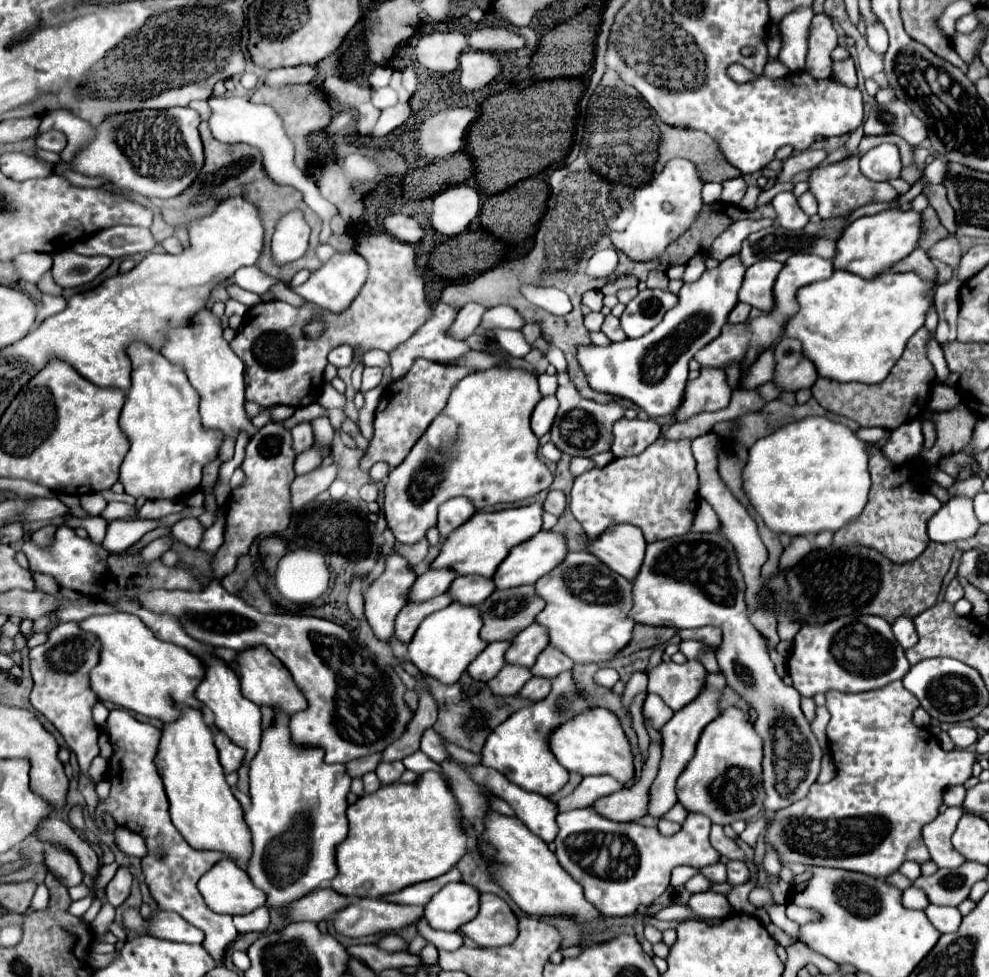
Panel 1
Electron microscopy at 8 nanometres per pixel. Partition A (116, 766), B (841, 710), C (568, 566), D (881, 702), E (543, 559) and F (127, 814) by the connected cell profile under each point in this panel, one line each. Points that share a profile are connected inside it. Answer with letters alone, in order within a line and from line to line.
A F
B D
C
E

